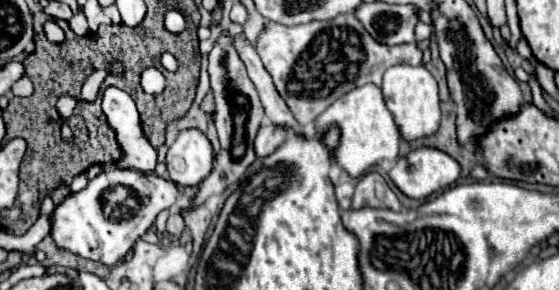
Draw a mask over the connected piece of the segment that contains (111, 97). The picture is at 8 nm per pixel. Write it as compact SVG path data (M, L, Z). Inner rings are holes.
M109 86L103 92L103 114L107 116L109 126L115 130L117 142L119 142L119 146L123 150L123 156L115 162L115 166L121 168L121 170L123 168L133 168L133 170L139 170L139 172L153 172L155 164L157 164L157 150L151 146L151 142L143 134L139 112L137 112L137 106L135 106L133 98L127 92Z

